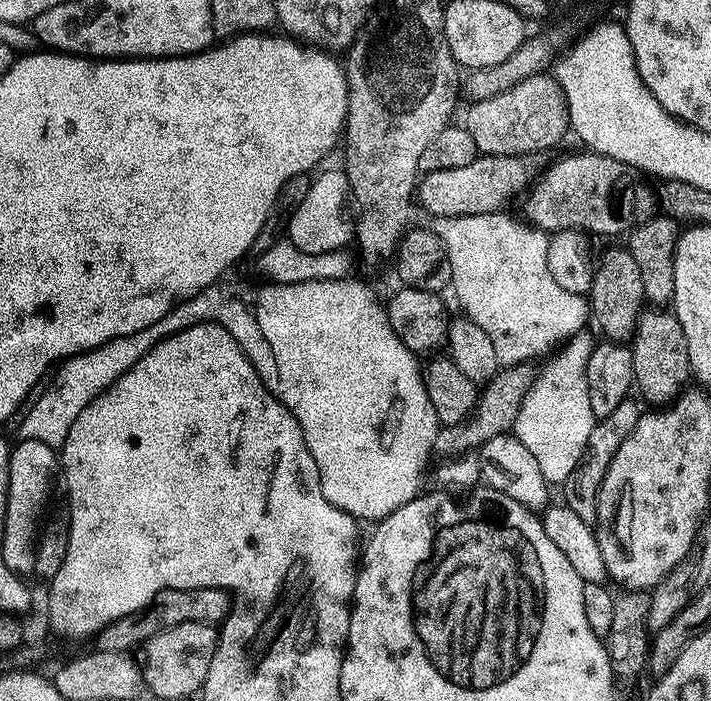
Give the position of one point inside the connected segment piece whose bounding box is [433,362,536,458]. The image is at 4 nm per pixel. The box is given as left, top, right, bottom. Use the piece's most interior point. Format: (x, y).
(498, 404)

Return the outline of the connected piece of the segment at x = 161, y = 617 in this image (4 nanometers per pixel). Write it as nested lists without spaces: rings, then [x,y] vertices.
[[[199,588],[198,590],[162,590],[155,600],[151,600],[138,611],[126,614],[107,624],[94,637],[95,647],[99,650],[125,652],[139,649],[159,632],[170,630],[182,622],[202,622],[213,626],[223,625],[230,611],[230,596],[222,588]]]

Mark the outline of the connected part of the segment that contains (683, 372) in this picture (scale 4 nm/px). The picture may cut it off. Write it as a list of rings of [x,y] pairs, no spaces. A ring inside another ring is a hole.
[[[646,308],[636,323],[631,343],[632,373],[635,387],[652,406],[666,406],[683,391],[690,378],[689,352],[686,338],[673,311]],[[668,311],[668,312],[666,312]]]

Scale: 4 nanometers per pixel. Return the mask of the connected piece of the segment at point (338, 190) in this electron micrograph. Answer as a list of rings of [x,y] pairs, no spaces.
[[[328,170],[320,175],[317,173],[315,178],[309,183],[309,188],[306,196],[295,208],[290,222],[288,224],[288,232],[286,232],[287,239],[291,241],[294,246],[298,246],[304,253],[326,253],[335,252],[347,247],[347,242],[353,239],[354,224],[351,217],[348,218],[348,208],[346,202],[349,203],[350,193],[348,190],[347,175],[341,170]]]

